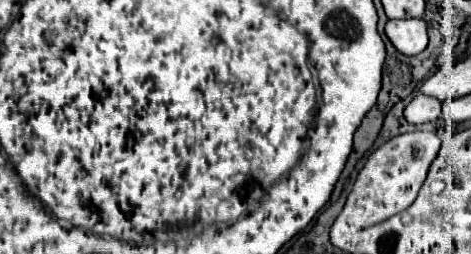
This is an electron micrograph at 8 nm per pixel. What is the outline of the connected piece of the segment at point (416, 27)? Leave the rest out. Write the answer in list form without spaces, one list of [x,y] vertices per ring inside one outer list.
[[[391,19],[385,33],[403,55],[417,55],[429,43],[429,27],[423,19]]]

